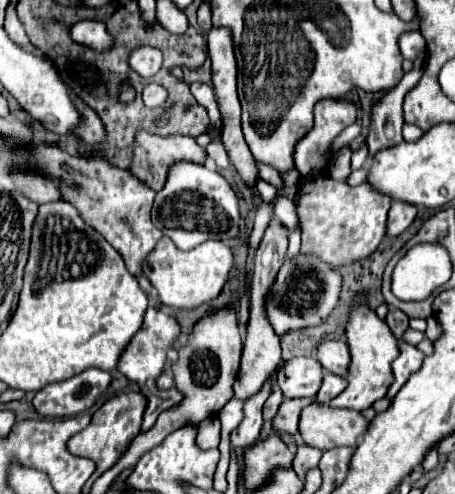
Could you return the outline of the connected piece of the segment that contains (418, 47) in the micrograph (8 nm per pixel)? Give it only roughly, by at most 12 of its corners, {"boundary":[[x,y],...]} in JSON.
{"boundary":[[418,31],[400,39],[404,59],[414,61],[426,49],[426,41]]}

